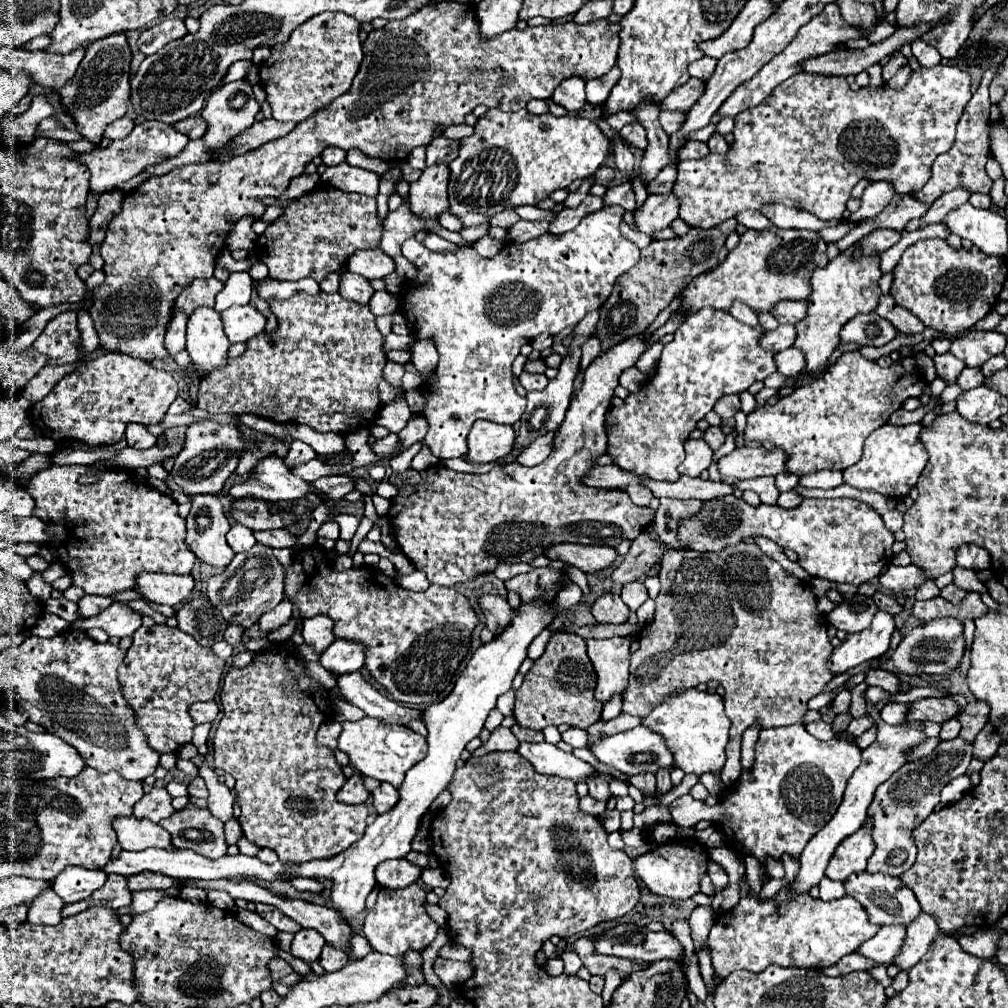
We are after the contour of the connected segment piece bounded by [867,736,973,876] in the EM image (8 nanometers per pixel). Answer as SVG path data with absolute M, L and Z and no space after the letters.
M957 736L953 740L939 742L939 746L935 748L935 752L931 752L931 756L905 764L887 782L883 782L877 788L875 798L869 806L869 814L873 816L875 852L869 858L867 872L883 872L889 876L901 876L901 872L913 866L915 856L917 856L913 830L939 804L941 788L949 784L953 778L967 772L971 758L973 758L973 746L961 740L961 736Z

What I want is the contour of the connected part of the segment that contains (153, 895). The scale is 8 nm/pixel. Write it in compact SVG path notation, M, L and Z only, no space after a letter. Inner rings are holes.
M141 890L141 892L133 892L133 912L141 914L141 912L149 912L151 908L155 908L155 904L159 900L163 900L163 896L167 896L167 892L163 890Z

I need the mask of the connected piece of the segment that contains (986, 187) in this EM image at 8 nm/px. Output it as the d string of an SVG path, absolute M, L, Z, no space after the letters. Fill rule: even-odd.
M999 66L989 68L981 80L979 90L973 94L973 98L969 100L969 104L965 106L963 118L957 124L957 140L953 144L953 148L945 154L941 154L933 168L931 168L931 180L923 186L921 192L913 194L917 196L921 202L933 202L937 200L941 194L953 190L953 188L967 188L971 192L983 192L987 194L991 190L991 180L985 172L985 162L987 162L987 154L989 154L989 140L987 140L987 116L989 116L989 108L991 108L991 100L989 100L989 82L993 80L993 76L997 74Z

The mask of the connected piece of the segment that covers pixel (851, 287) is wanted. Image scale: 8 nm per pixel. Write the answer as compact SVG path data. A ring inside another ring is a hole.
M853 244L847 250L839 252L825 268L817 268L811 278L813 292L807 298L807 316L795 326L797 328L797 340L795 346L803 350L807 358L807 372L819 368L825 364L825 360L831 356L831 352L839 346L839 332L841 328L861 312L873 312L879 304L881 288L881 268L879 268L879 256L881 254L859 254L859 246Z

